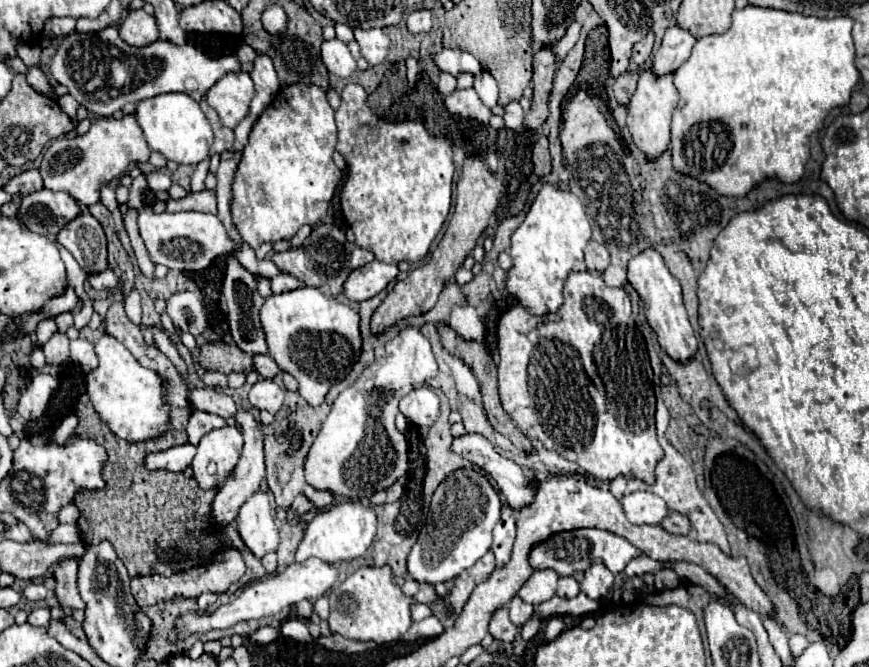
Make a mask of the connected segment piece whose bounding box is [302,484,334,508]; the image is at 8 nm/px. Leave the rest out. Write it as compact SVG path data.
M308 484L304 486L302 494L304 494L316 508L328 508L328 506L334 502L334 496L332 496L330 492L320 492L320 490L316 490L316 488L308 486Z

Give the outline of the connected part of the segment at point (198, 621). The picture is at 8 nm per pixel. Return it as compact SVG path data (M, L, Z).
M310 558L310 560L304 560L304 562L294 562L282 574L274 574L274 576L268 576L264 580L250 582L230 604L220 606L210 616L200 614L200 612L182 614L176 628L170 632L170 640L176 642L178 638L186 638L188 634L196 634L196 632L202 634L202 632L208 632L208 630L214 630L214 628L230 628L240 620L272 616L272 614L280 612L284 606L298 604L304 598L306 600L316 600L316 598L324 596L338 582L338 576L340 576L340 562L338 564L326 564L324 560L318 560L318 558Z

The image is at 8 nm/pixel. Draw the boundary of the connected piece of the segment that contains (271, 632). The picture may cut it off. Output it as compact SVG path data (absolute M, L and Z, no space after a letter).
M266 626L266 628L256 630L256 632L254 632L254 636L252 636L252 640L254 640L254 642L258 642L258 644L266 644L266 642L276 640L276 636L278 636L278 634L280 634L280 630L278 630L278 628L274 628L274 626Z

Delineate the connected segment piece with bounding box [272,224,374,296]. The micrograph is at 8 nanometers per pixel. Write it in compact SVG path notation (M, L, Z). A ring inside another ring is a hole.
M318 224L312 230L310 240L306 240L306 244L302 244L300 248L288 248L284 252L274 252L272 254L272 262L282 272L288 272L288 274L296 276L306 286L320 288L320 292L326 294L326 296L338 296L342 292L342 286L344 286L348 274L354 268L364 266L372 260L374 260L374 254L370 250L358 248L356 244L350 244L346 240L344 232L336 224ZM312 258L316 258L316 260L312 260Z

